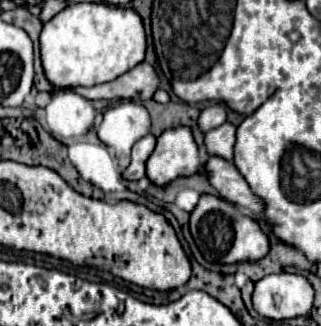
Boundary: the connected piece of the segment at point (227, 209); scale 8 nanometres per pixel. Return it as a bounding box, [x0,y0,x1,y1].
[190,194,270,264]

